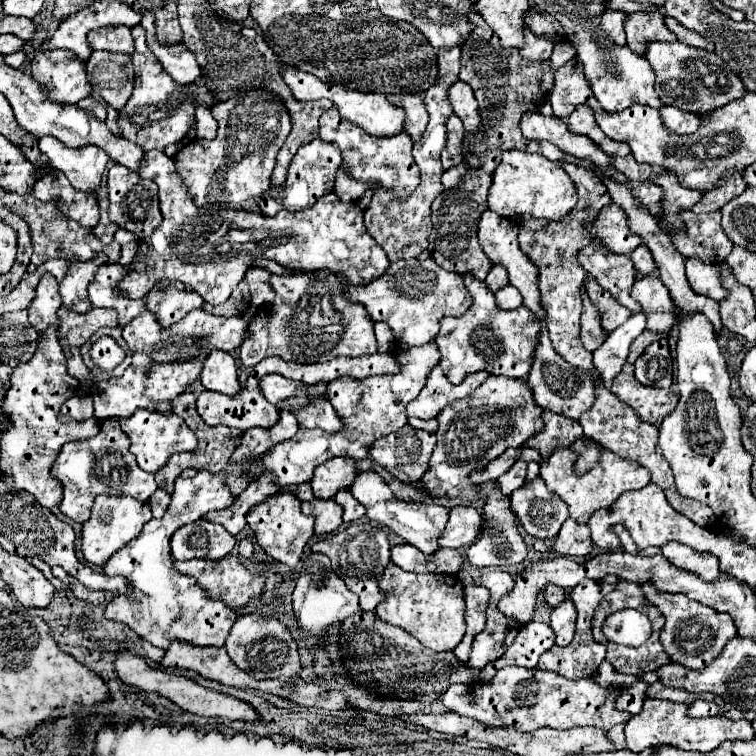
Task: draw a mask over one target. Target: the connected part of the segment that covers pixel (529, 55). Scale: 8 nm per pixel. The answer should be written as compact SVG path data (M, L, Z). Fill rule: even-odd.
M525 27L525 47L521 49L521 55L529 61L545 61L549 59L553 51L553 45L545 37L535 37L527 27Z

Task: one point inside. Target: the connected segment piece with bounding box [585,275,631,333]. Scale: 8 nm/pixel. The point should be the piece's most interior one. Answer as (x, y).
(613, 313)

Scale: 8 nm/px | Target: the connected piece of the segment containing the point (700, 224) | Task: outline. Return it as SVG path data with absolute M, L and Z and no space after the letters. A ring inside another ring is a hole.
M687 211L681 213L681 221L685 221L685 233L669 233L669 239L673 241L675 249L685 257L697 257L699 261L703 263L715 263L719 265L733 249L733 243L729 241L729 237L725 235L725 231L721 229L721 213L715 211L715 213L701 213L701 215L695 215L693 211Z

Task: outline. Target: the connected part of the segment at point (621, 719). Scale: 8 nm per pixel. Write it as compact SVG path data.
M503 667L501 671L497 671L495 679L489 685L451 685L443 695L443 705L453 713L473 717L491 727L515 727L517 731L535 731L539 727L573 729L591 725L609 731L613 725L627 723L631 719L629 713L615 709L615 697L611 695L613 691L597 685L593 677L569 681L549 671Z

